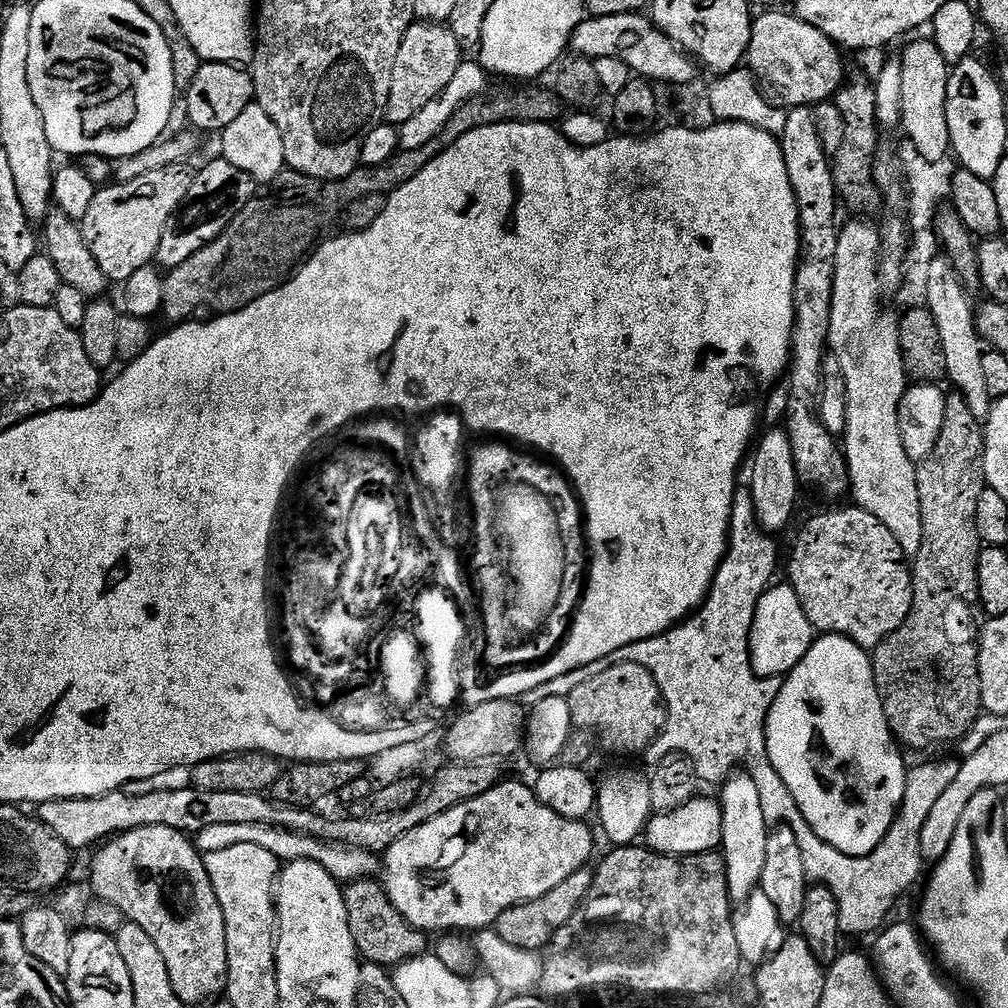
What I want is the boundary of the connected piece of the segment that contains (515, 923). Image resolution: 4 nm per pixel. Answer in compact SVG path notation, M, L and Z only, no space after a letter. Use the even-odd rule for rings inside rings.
M591 867L579 868L574 874L570 874L570 878L558 882L558 886L554 886L554 890L542 894L542 898L523 901L503 912L496 920L494 930L510 946L518 946L522 950L530 950L535 953L547 949L554 934L558 934L558 930L562 930L562 926L566 926L566 922L570 922L570 918L574 918L574 914L590 894L593 875Z

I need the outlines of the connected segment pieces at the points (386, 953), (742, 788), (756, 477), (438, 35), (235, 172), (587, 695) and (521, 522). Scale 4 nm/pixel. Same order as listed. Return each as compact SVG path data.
M377 879L351 881L344 888L346 914L350 922L350 934L354 934L356 950L369 964L380 964L389 970L395 969L398 964L405 964L416 956L425 955L430 948L430 936L427 932L410 926L384 893L383 883Z
M729 775L719 789L721 792L720 796L718 795L718 803L722 810L723 830L720 848L728 871L729 893L747 898L759 889L760 880L764 877L770 825L766 814L762 814L762 798L758 794L758 786L754 786L751 776L736 775Z
M774 428L762 436L763 434L753 451L755 454L748 489L754 498L755 516L761 528L769 534L777 534L776 532L782 531L791 522L798 504L799 488L802 486L787 429Z
M413 22L402 38L402 46L398 46L398 58L394 58L394 70L390 78L390 98L384 108L384 120L393 126L410 122L422 106L434 102L446 86L450 86L450 78L458 74L458 66L462 62L462 49L458 38L444 22Z
M223 158L210 161L201 172L193 175L190 194L186 194L178 210L166 222L162 242L158 242L155 263L161 269L171 270L182 266L186 258L194 258L202 246L214 242L214 238L221 236L232 225L232 219L251 202L257 192L258 181L246 174L246 170L238 170L238 166Z
M637 664L611 666L610 670L575 687L567 698L573 725L594 733L603 751L605 748L620 756L647 753L648 747L664 729L668 717L668 711L664 709L664 696L654 674L650 674L646 666Z
M514 488L505 496L508 497L505 500L503 497L502 500L501 516L498 520L498 536L503 547L504 544L508 547L508 572L512 575L513 582L516 583L516 601L513 602L512 608L510 607L510 612L515 623L517 620L524 628L537 627L536 629L539 629L551 617L564 587L566 561L564 559L564 543L560 537L560 518L553 510L551 500L547 496L538 494L532 488Z

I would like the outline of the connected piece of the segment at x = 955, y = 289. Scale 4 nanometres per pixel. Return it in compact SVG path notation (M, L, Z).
M940 254L931 263L930 279L927 281L929 308L934 314L934 322L938 322L938 335L942 338L942 351L946 354L947 379L956 383L955 391L964 397L970 406L970 414L978 421L988 419L994 398L986 390L986 377L982 371L982 358L986 345L976 329L974 304L968 301L969 289L956 272L947 255Z

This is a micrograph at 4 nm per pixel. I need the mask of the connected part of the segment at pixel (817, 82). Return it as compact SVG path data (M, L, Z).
M768 10L753 19L747 67L757 81L769 80L784 95L785 105L815 106L831 101L846 80L841 49L822 30L786 13Z

